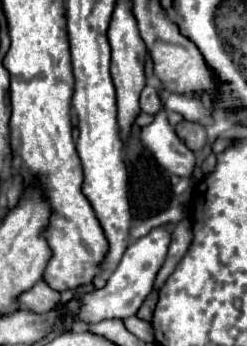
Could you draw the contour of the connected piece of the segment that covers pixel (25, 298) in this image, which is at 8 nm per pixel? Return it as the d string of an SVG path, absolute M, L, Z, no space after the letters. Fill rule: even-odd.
M41 278L31 290L23 292L17 300L21 306L25 306L29 310L51 310L51 308L55 308L59 298L61 298L61 294L57 290L49 288L49 284Z

